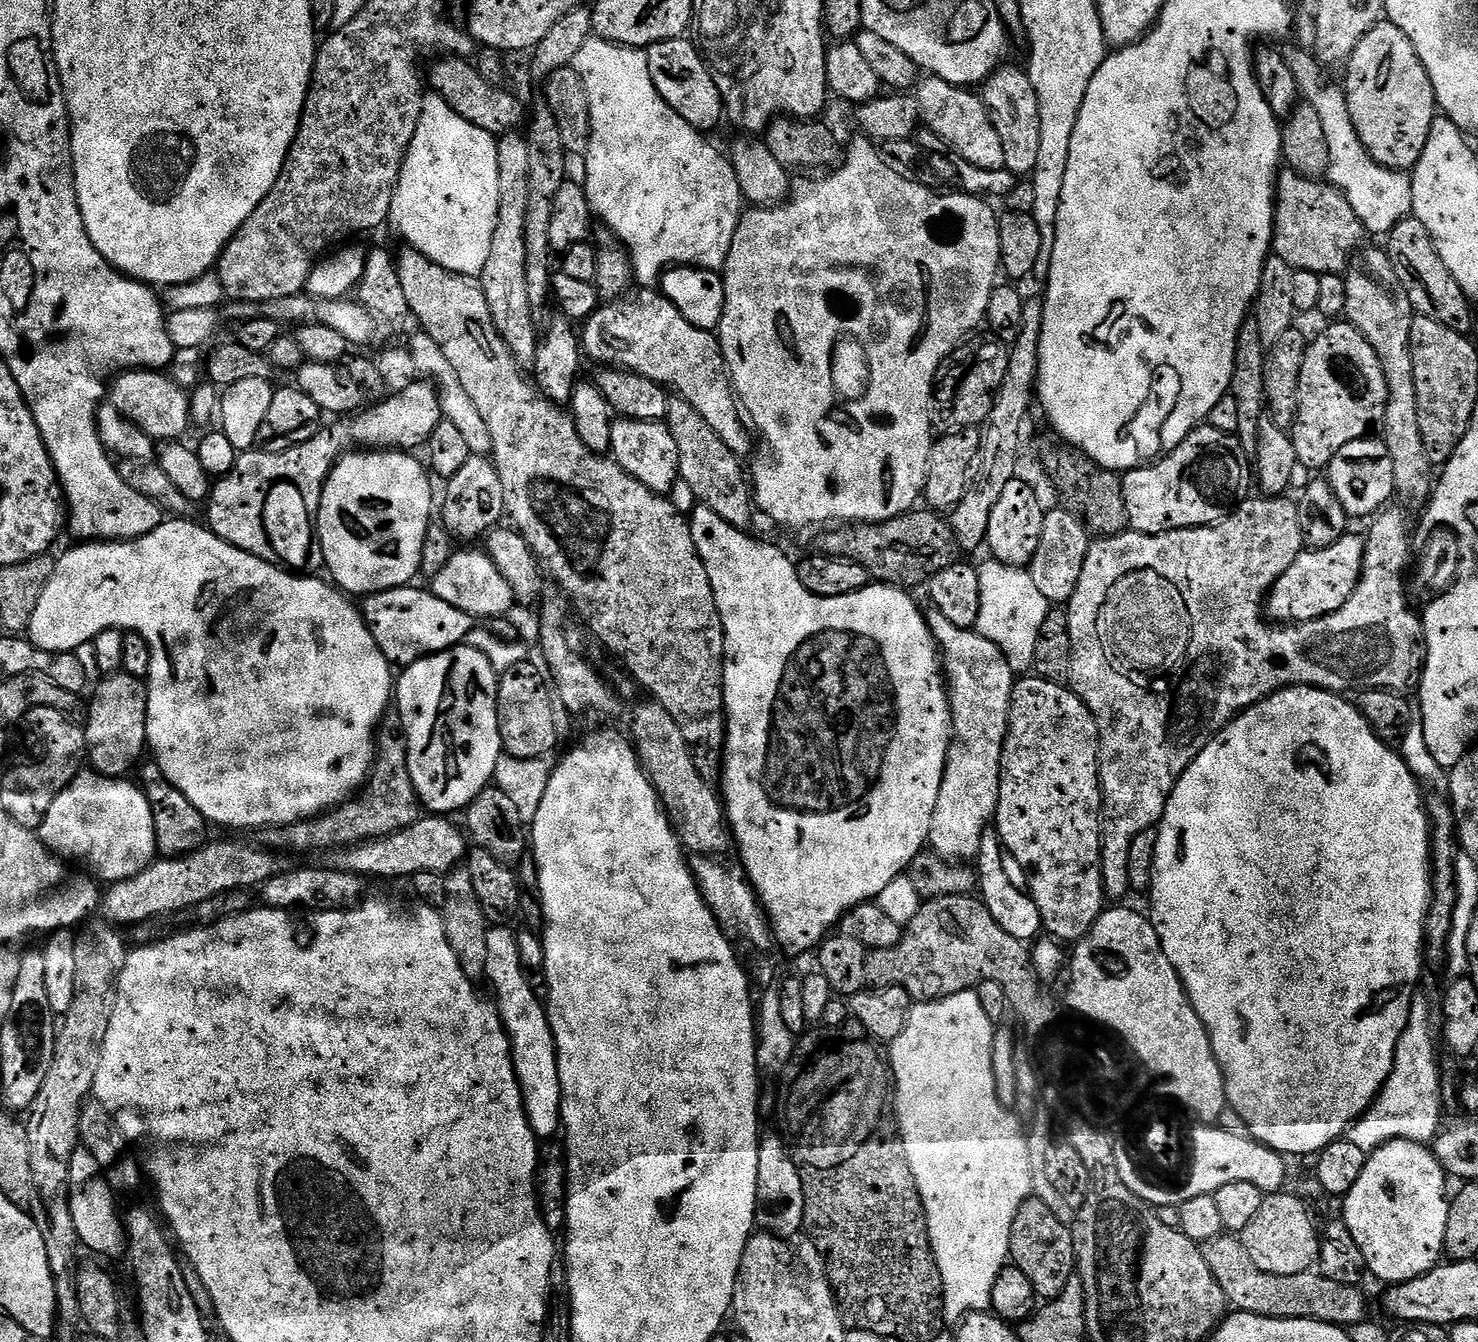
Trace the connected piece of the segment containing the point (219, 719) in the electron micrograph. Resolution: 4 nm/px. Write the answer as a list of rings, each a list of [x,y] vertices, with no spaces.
[[[184,518],[165,519],[153,532],[145,536],[140,536],[137,540],[77,543],[75,545],[77,548],[70,549],[64,557],[61,555],[57,559],[54,574],[50,578],[50,582],[46,582],[46,590],[42,590],[42,598],[38,598],[38,607],[34,610],[34,618],[30,618],[30,626],[26,633],[27,639],[32,641],[32,645],[35,648],[41,648],[47,652],[75,652],[78,645],[92,642],[94,637],[102,634],[102,630],[106,630],[107,628],[119,628],[125,633],[136,632],[142,638],[146,638],[146,642],[150,646],[150,670],[146,677],[148,686],[147,747],[150,749],[150,752],[156,755],[153,756],[154,762],[162,770],[162,774],[166,774],[169,782],[178,790],[182,790],[182,794],[186,794],[186,798],[190,798],[190,802],[194,802],[194,806],[204,815],[204,819],[213,825],[221,824],[224,828],[261,828],[261,830],[267,830],[285,824],[296,824],[300,820],[310,820],[313,816],[318,816],[331,809],[340,807],[341,804],[351,800],[364,787],[371,773],[372,766],[376,762],[376,745],[378,743],[380,721],[383,720],[384,713],[389,711],[390,701],[394,696],[393,665],[389,663],[387,657],[379,649],[378,642],[374,640],[374,636],[364,620],[363,611],[357,605],[355,608],[351,604],[353,601],[341,589],[329,583],[327,579],[324,579],[325,581],[316,580],[320,578],[312,574],[293,574],[283,568],[276,568],[270,562],[266,562],[254,554],[243,552],[234,546],[230,546],[222,538],[215,536],[203,523],[200,523],[201,525],[187,524],[188,522]]]

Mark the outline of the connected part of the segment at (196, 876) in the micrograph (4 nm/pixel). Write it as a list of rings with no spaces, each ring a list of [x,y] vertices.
[[[220,840],[217,844],[205,843],[203,848],[191,852],[188,856],[173,856],[160,858],[125,880],[117,880],[112,888],[103,893],[102,912],[107,919],[117,926],[131,926],[150,918],[154,914],[170,914],[178,910],[186,910],[190,906],[198,906],[198,902],[206,902],[206,898],[214,898],[223,892],[233,892],[239,888],[256,890],[283,872],[289,872],[294,866],[291,855],[281,854],[271,847],[255,848],[252,844],[239,844],[236,840]]]

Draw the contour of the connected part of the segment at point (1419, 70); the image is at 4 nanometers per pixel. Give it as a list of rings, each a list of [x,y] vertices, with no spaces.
[[[1390,22],[1375,24],[1366,38],[1354,46],[1344,70],[1342,87],[1350,110],[1350,122],[1354,122],[1354,130],[1358,130],[1358,138],[1370,158],[1395,172],[1408,172],[1415,168],[1418,158],[1422,158],[1422,150],[1426,150],[1426,138],[1430,138],[1430,126],[1437,118],[1438,109],[1430,74],[1426,74],[1426,66],[1422,66],[1414,42],[1410,42],[1410,38]]]

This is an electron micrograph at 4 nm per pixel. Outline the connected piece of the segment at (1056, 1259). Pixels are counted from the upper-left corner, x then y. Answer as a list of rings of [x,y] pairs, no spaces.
[[[1030,1198],[1014,1218],[1010,1234],[1010,1260],[1018,1270],[1022,1270],[1022,1274],[1026,1274],[1026,1278],[1030,1278],[1030,1286],[1034,1286],[1041,1301],[1058,1298],[1058,1294],[1066,1290],[1066,1282],[1070,1282],[1070,1278],[1078,1272],[1071,1227],[1060,1220],[1046,1202]]]

